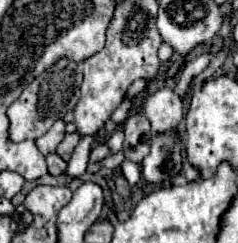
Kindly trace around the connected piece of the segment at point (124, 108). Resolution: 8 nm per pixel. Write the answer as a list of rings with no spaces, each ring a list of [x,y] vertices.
[[[129,96],[124,97],[120,106],[111,114],[110,120],[112,120],[115,124],[120,125],[124,122],[124,120],[128,117],[129,110],[132,106],[133,98]]]

